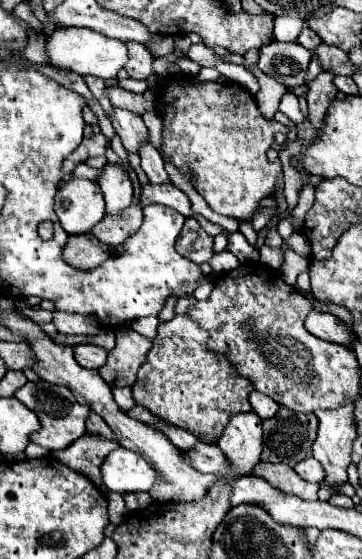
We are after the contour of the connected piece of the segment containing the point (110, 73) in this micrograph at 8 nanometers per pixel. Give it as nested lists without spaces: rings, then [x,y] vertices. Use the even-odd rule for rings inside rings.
[[[58,27],[52,31],[50,37],[46,37],[46,57],[48,65],[56,69],[74,71],[78,75],[94,75],[104,81],[110,81],[116,77],[116,73],[124,67],[128,61],[126,43],[110,39],[94,29],[86,27]]]

